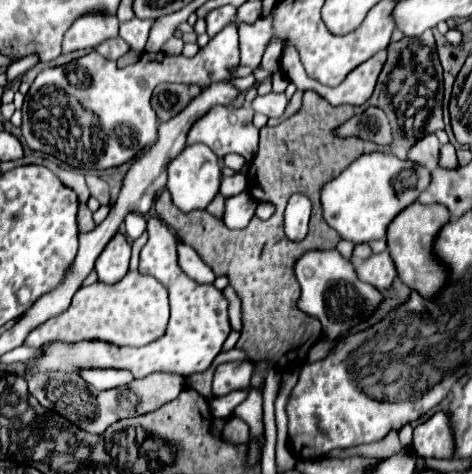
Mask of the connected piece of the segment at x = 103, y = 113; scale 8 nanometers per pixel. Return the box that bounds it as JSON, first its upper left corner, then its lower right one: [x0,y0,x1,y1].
[22,28,238,168]

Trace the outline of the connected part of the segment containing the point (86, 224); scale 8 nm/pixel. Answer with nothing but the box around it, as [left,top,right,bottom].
[78,204,96,234]

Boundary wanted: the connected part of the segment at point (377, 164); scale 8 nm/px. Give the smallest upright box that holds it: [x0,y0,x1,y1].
[322,152,430,244]

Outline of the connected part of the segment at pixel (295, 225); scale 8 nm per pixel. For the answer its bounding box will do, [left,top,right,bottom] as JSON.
[284,194,312,240]

